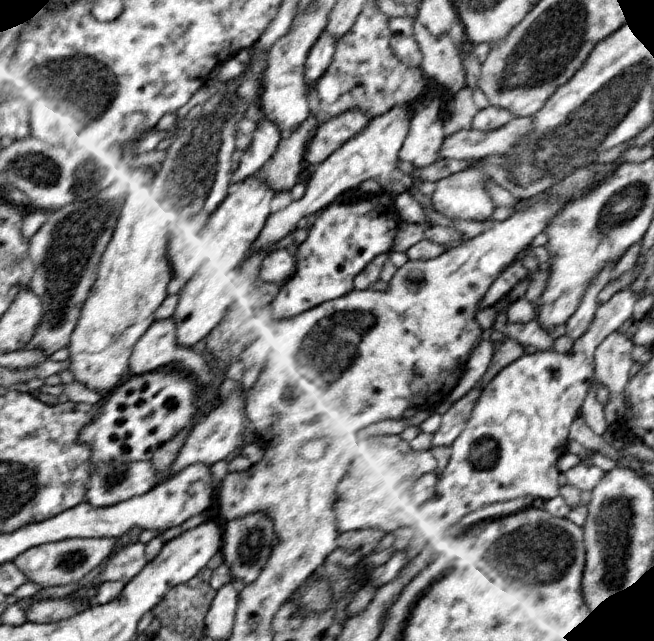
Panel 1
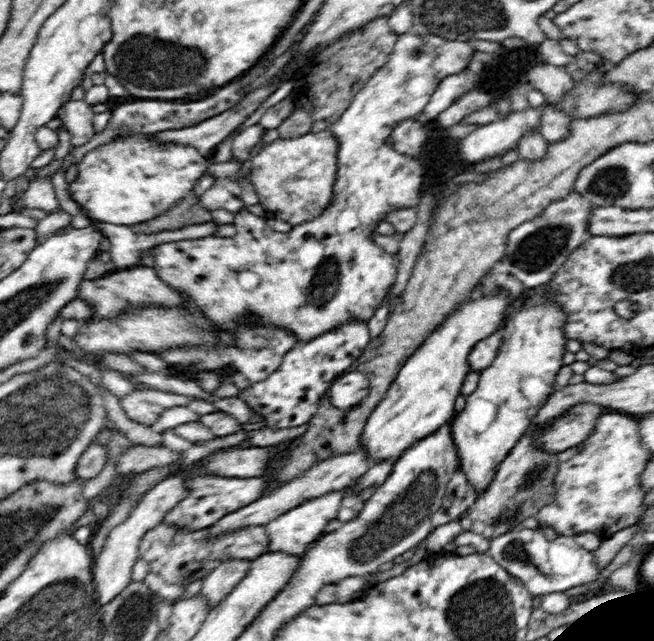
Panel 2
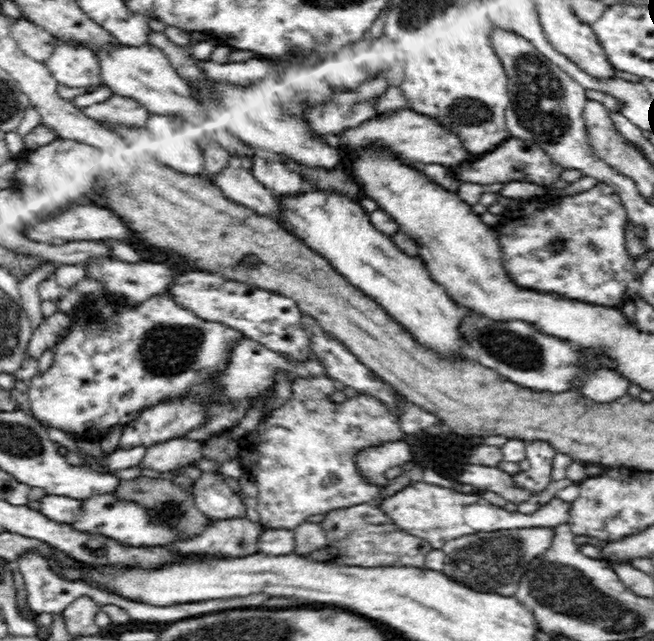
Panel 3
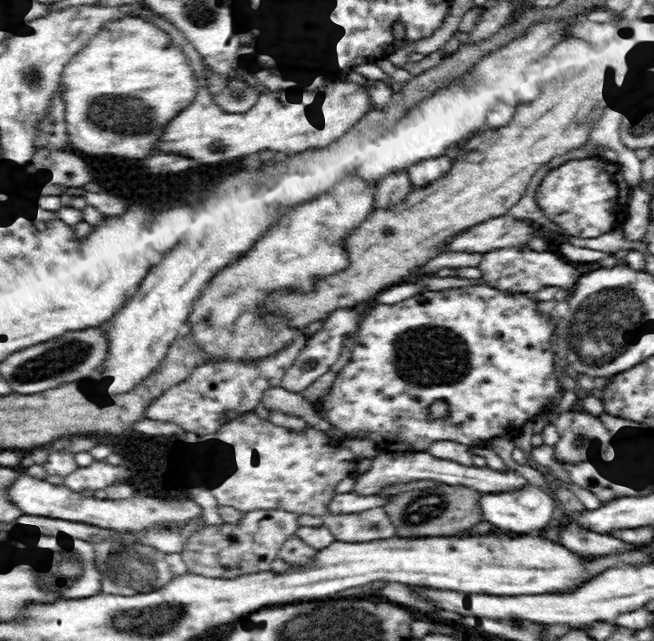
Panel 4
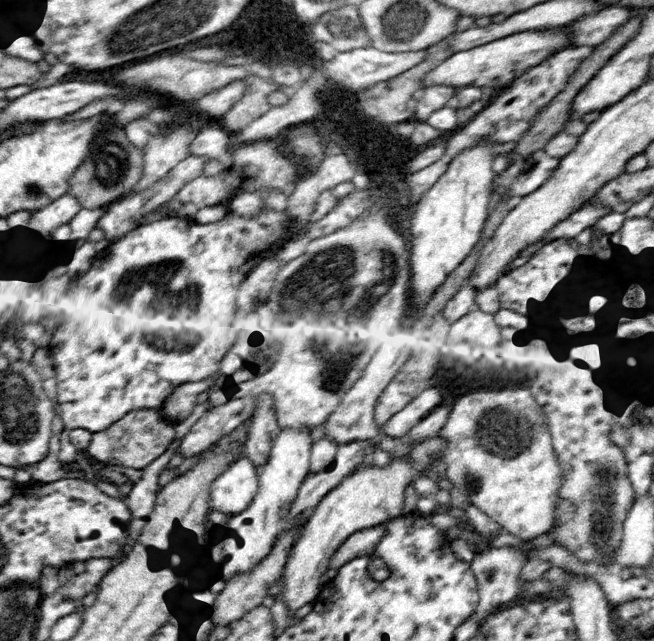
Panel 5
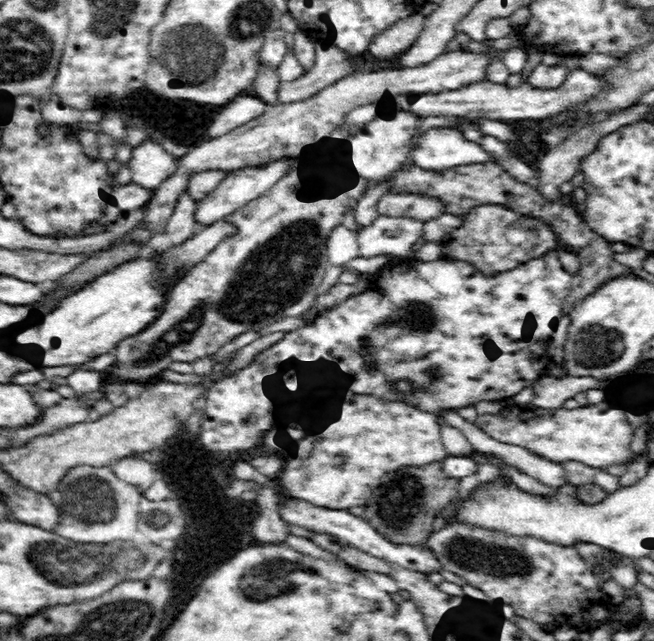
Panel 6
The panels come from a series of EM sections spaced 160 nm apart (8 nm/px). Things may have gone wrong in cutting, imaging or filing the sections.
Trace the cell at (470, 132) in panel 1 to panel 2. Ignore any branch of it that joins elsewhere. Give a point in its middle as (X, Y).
(134, 459)

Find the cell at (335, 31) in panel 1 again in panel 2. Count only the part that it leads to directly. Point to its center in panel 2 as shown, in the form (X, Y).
(187, 616)

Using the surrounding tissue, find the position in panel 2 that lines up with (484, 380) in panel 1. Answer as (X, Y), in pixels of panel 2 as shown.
(159, 228)

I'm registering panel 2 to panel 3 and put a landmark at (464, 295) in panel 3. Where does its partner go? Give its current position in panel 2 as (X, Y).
(529, 289)

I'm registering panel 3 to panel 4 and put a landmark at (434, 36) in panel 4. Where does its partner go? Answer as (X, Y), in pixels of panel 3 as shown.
(181, 22)

